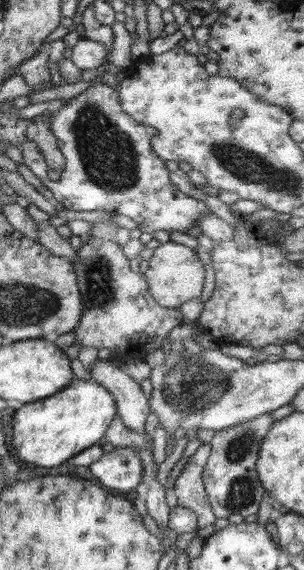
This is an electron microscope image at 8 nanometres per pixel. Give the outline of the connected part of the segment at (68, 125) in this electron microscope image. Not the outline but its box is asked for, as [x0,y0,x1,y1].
[20,82,210,234]

